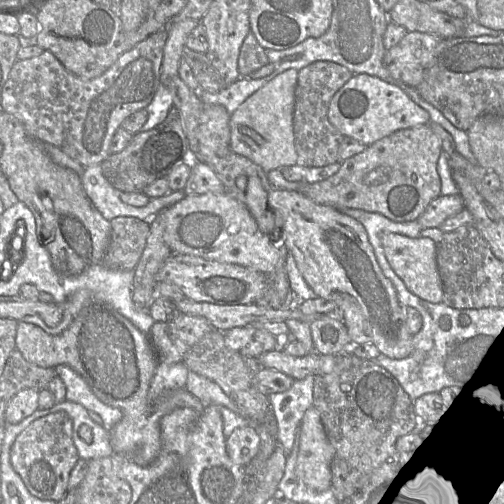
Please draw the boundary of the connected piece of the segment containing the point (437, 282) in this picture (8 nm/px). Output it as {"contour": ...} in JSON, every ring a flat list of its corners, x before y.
{"contour":[[385,233,381,242,386,258,395,273,415,295,432,303,444,301,443,284,437,266,437,246,428,237,408,237,397,233]]}

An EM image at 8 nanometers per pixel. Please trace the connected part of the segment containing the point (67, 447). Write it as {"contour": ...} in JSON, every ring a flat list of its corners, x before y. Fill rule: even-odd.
{"contour":[[60,411,34,420,15,439,10,462,34,497,59,502,67,494,70,473,79,460,72,433,72,419,67,413]]}

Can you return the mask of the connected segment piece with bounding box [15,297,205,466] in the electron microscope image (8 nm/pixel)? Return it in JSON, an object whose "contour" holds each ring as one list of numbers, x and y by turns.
{"contour":[[93,297,82,307,69,327,59,335,50,335,40,327,18,322,15,347,30,363,42,368,67,365,75,370,88,384,95,396,104,404,121,410,122,419,109,431,111,447,115,454,121,454,140,466,152,464,161,451,160,419,178,408,192,408,200,414,205,408,201,401,186,388,165,391,155,400,149,398,149,387,159,364,158,357,149,339,129,319,110,304]]}

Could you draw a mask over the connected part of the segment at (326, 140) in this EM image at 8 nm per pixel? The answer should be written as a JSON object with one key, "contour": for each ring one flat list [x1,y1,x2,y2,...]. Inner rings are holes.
{"contour":[[317,61,298,71,293,116,294,143,297,163,305,167,323,167,339,159,339,147,344,136,330,123,328,108,335,93,354,74,344,66,331,61]]}

